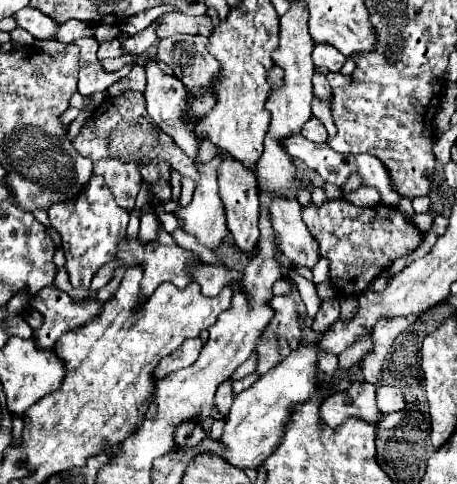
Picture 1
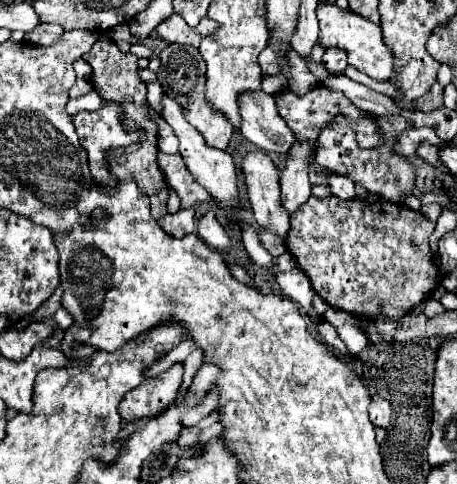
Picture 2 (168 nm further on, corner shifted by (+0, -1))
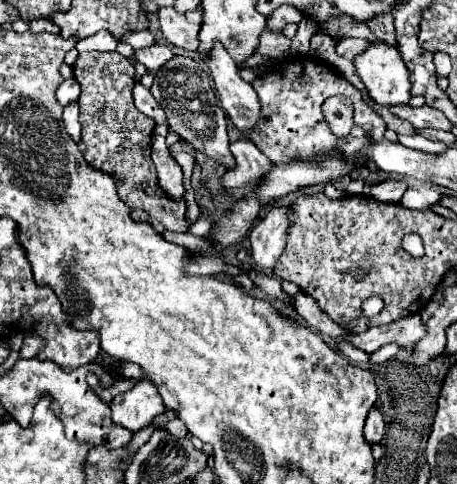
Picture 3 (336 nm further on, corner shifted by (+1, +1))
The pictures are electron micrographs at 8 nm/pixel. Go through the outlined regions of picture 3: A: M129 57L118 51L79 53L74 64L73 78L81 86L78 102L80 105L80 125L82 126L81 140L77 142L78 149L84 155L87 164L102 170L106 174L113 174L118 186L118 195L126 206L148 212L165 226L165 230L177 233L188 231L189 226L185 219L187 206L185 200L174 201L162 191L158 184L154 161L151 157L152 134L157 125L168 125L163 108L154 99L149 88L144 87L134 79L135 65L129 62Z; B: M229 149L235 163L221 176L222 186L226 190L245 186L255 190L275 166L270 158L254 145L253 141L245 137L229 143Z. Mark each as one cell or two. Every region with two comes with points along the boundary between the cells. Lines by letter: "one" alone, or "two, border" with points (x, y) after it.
A: two, border (137, 83), (132, 91), (133, 102), (157, 124)
B: one

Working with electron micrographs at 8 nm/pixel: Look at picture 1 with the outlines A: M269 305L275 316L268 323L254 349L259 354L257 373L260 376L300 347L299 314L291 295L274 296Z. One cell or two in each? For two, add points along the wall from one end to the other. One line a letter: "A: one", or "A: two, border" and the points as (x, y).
A: one

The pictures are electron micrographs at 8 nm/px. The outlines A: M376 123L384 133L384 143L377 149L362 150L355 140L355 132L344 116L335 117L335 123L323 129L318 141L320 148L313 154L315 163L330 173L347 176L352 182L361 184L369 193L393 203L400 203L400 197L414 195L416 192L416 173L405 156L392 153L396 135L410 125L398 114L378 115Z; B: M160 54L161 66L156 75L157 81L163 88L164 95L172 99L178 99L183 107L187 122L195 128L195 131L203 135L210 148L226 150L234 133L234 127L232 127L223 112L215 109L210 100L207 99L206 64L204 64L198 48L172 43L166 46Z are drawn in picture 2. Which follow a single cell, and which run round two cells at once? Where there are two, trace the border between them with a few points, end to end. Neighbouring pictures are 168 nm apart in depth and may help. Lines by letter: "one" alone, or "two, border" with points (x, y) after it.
A: one
B: one

